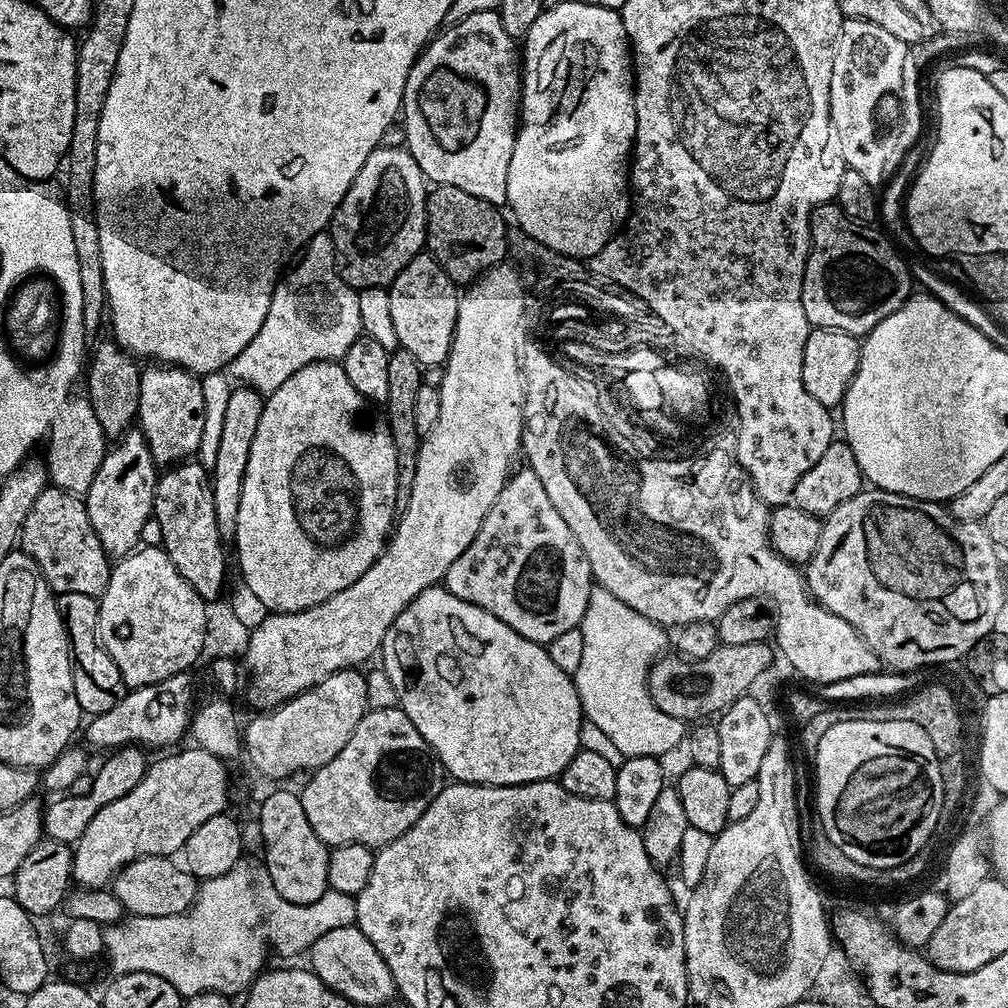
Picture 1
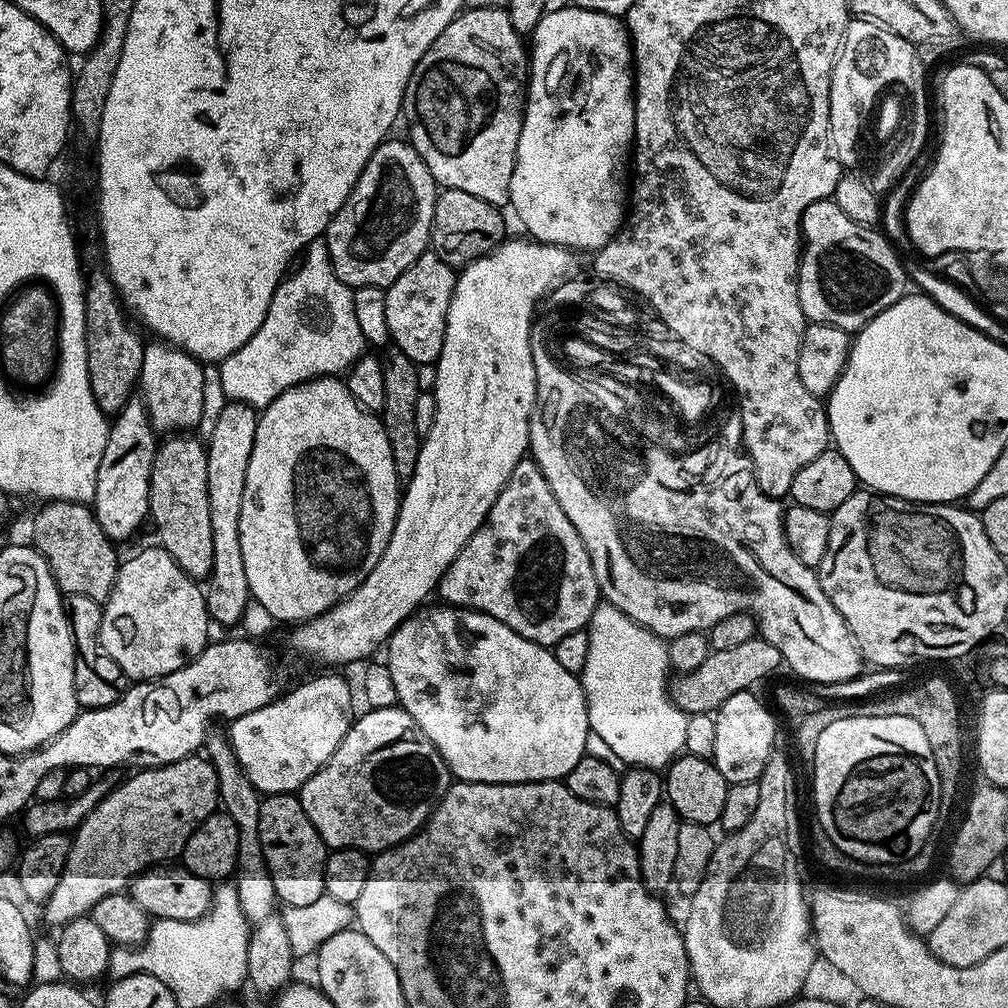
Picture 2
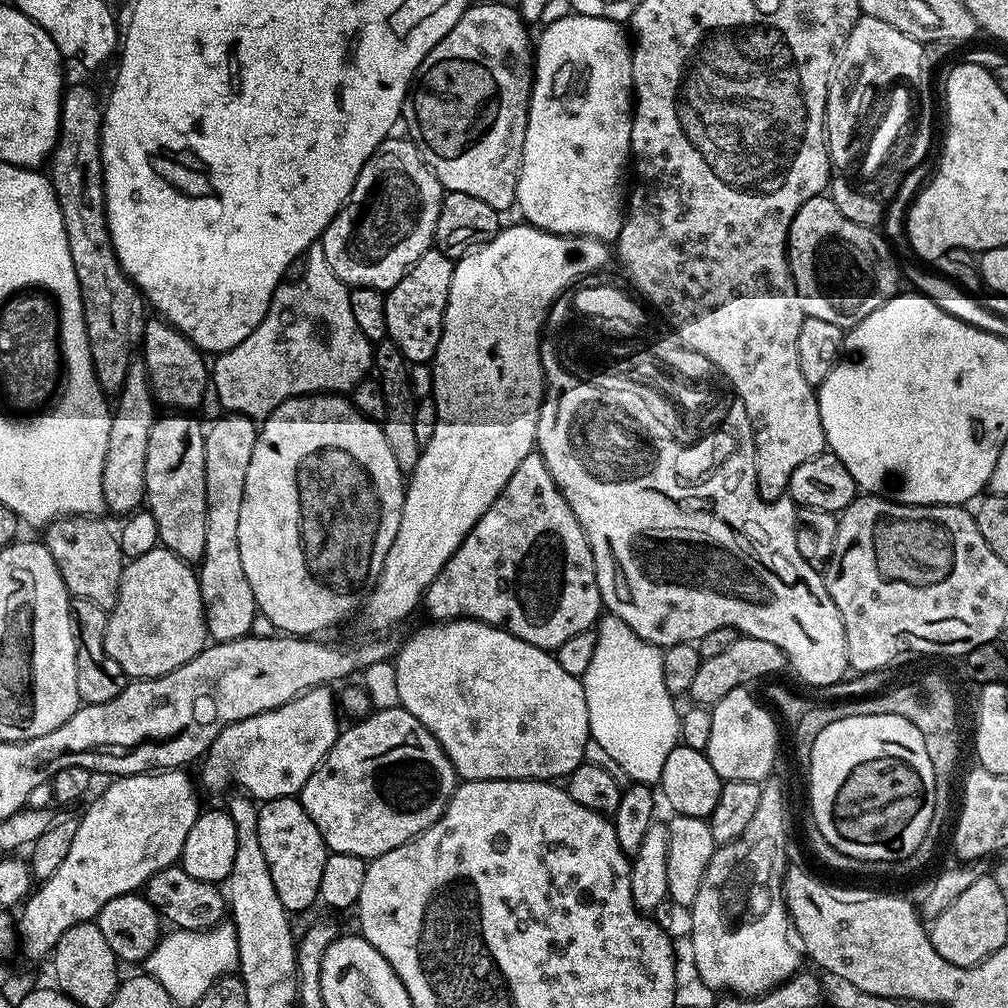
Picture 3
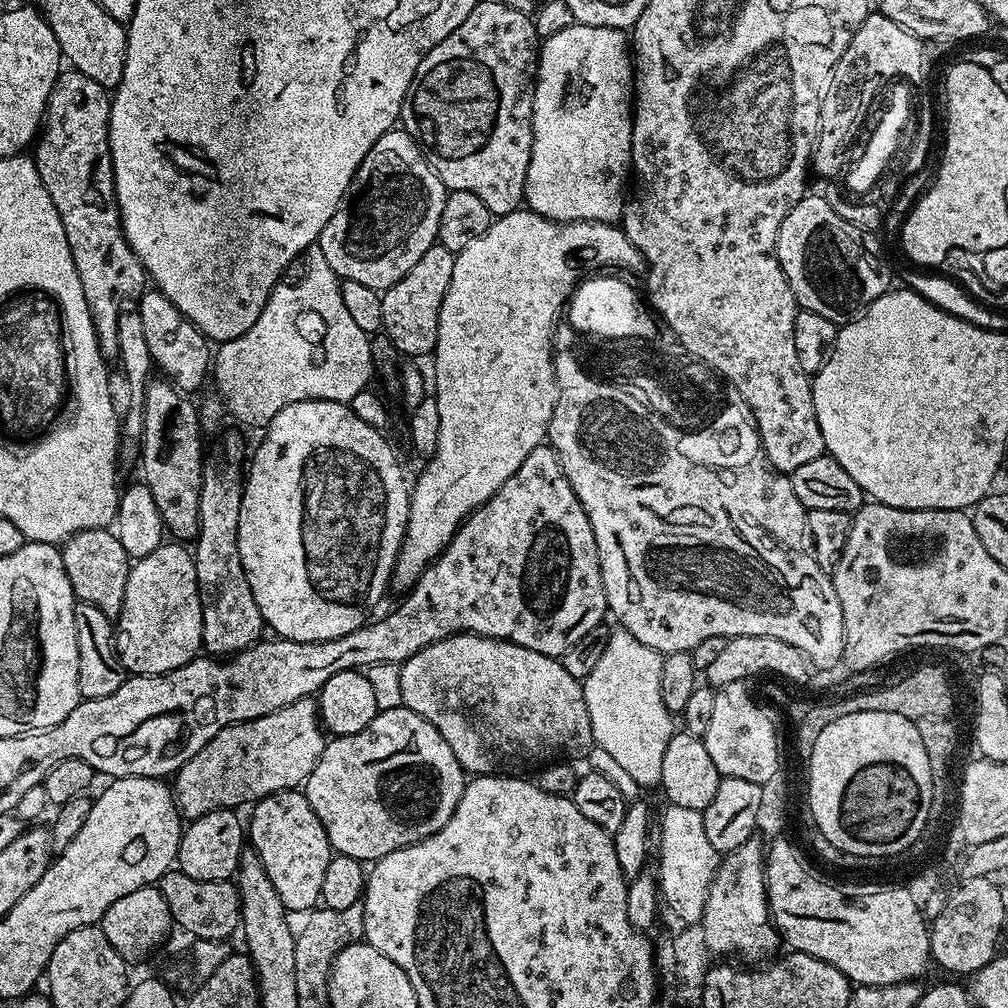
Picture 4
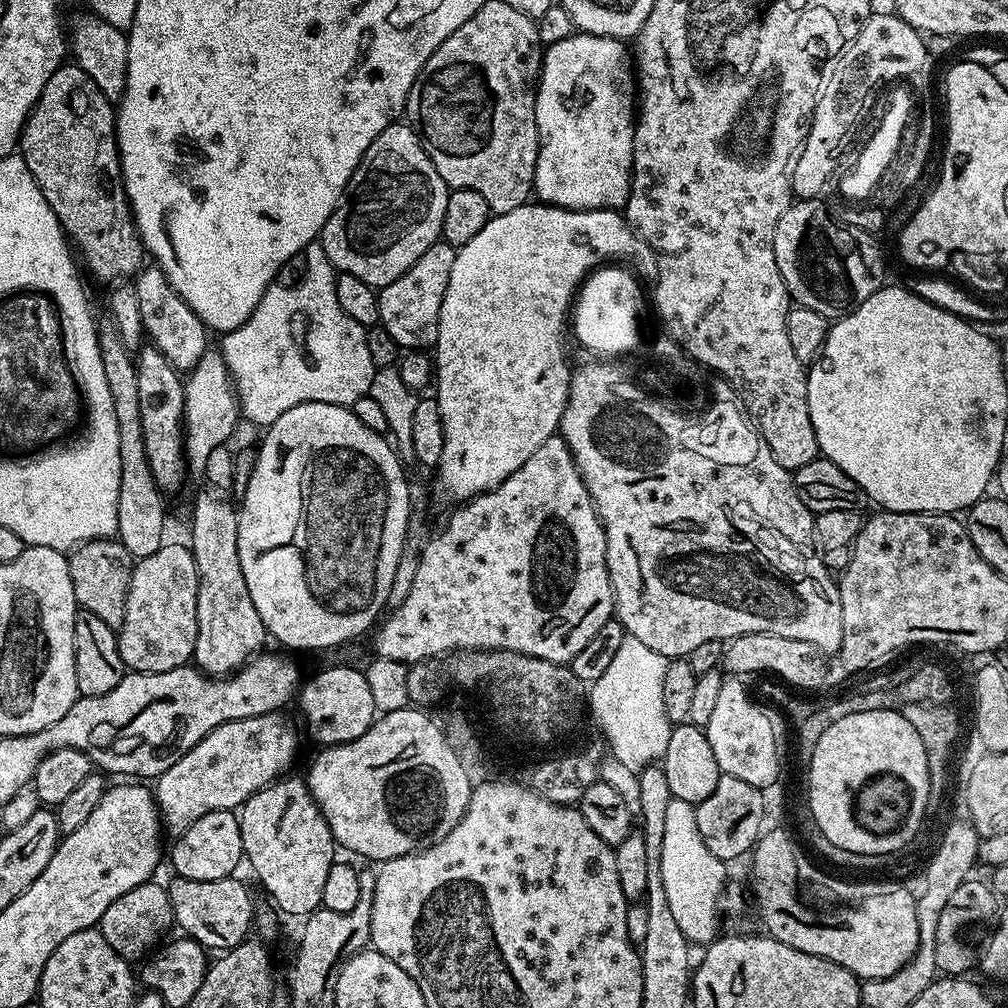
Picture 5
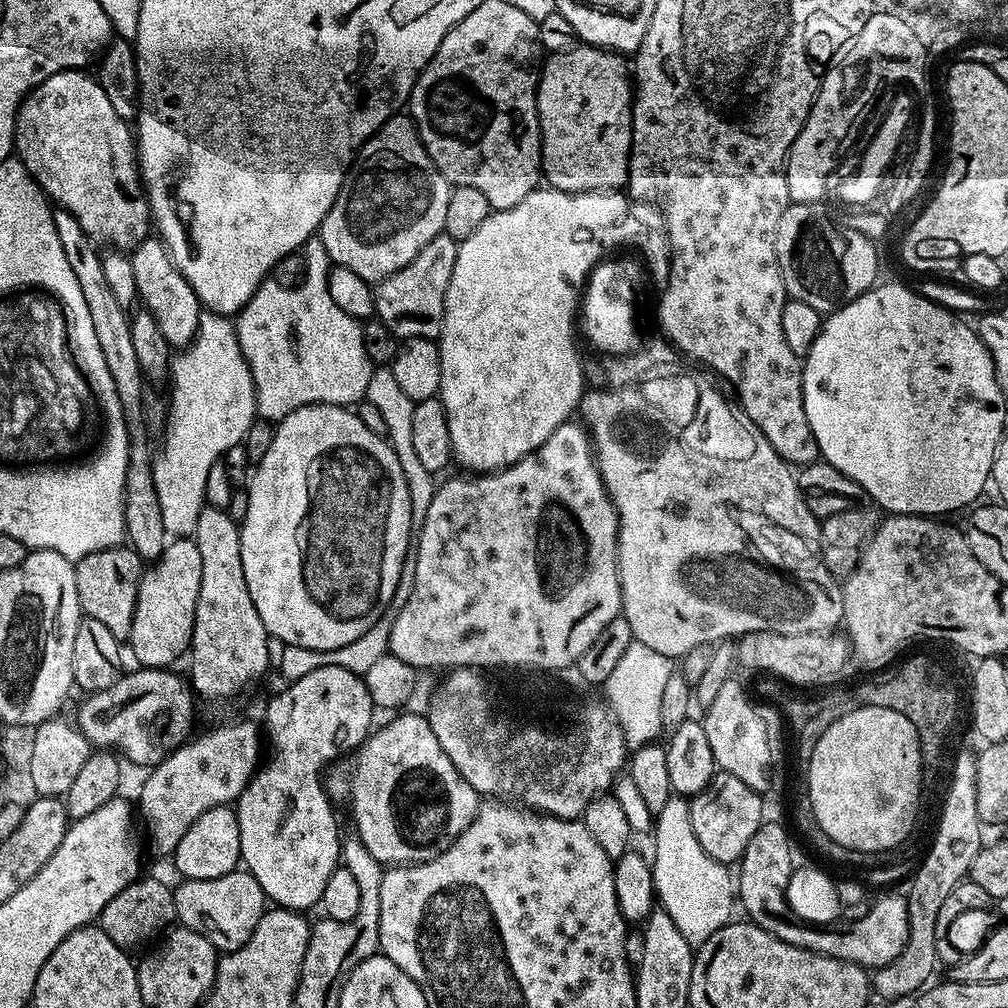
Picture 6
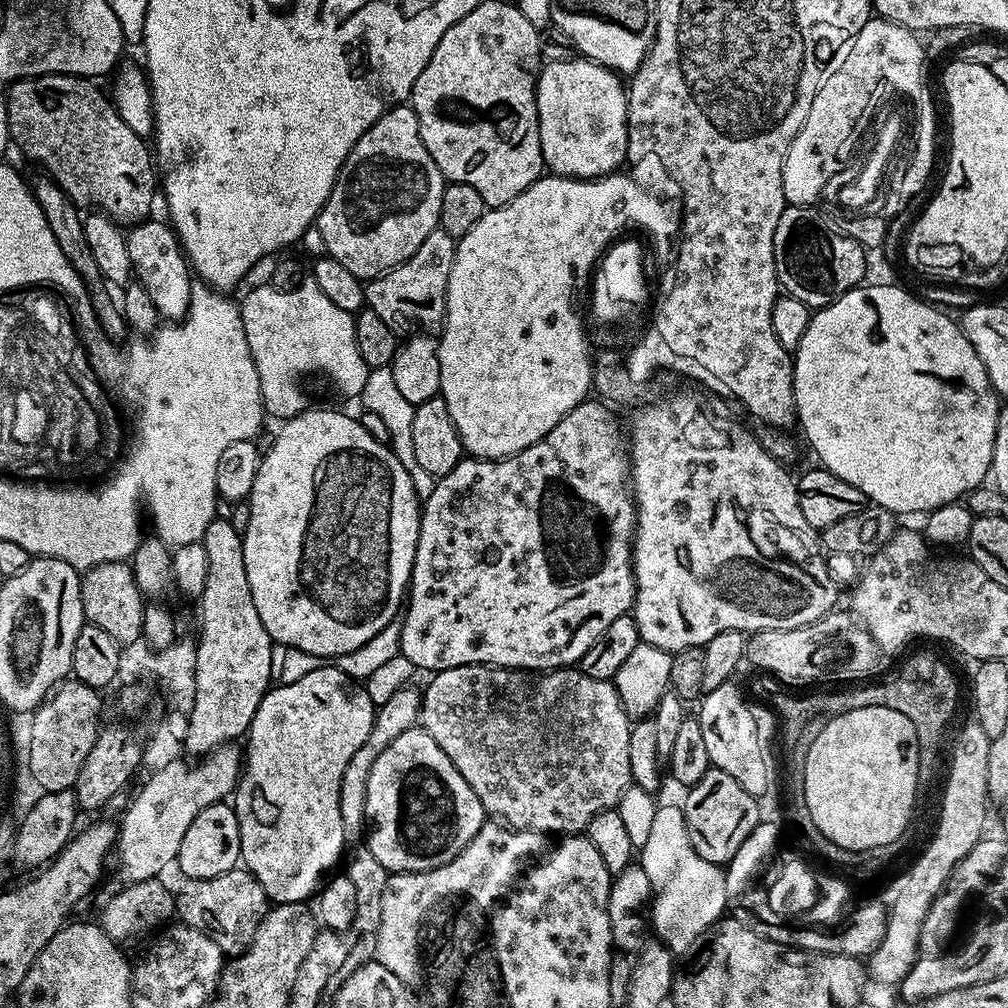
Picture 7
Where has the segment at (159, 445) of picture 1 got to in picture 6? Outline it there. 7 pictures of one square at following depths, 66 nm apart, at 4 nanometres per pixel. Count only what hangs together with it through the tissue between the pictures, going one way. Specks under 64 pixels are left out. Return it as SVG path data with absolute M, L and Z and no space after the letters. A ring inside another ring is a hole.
M149 236L131 251L131 265L134 271L135 288L143 307L153 314L154 320L169 347L178 349L189 347L195 339L200 324L202 305L193 288L183 274L174 266L162 240Z

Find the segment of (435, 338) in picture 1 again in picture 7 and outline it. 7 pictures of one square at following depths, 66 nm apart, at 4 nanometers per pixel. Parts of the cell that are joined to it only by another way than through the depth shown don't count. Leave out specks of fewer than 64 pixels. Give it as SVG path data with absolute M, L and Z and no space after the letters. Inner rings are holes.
M439 227L435 228L426 238L426 242L422 242L422 246L418 246L416 253L406 262L402 262L397 268L391 268L389 272L384 272L380 276L372 277L365 283L364 299L367 307L372 308L374 314L378 314L378 318L382 318L382 322L386 322L386 326L390 326L390 330L398 334L432 331L435 333L443 325L444 313L448 310L448 283L450 270L454 266L456 257L456 245L457 241L453 236L446 234Z

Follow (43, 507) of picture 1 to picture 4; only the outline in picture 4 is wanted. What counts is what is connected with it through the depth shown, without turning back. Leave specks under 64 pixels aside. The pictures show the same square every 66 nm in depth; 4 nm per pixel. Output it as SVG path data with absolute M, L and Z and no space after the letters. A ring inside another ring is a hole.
M95 528L75 532L63 541L60 553L66 566L66 578L70 578L72 593L77 601L98 606L98 610L109 618L119 616L126 594L130 557L126 550L122 550L122 542L118 542L115 531Z

